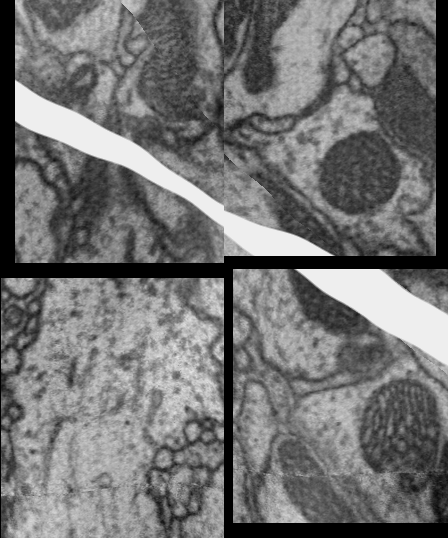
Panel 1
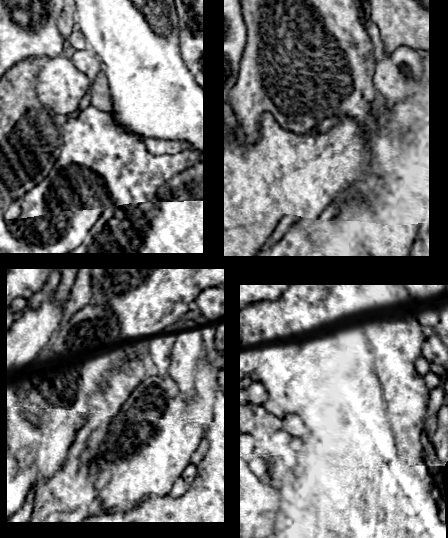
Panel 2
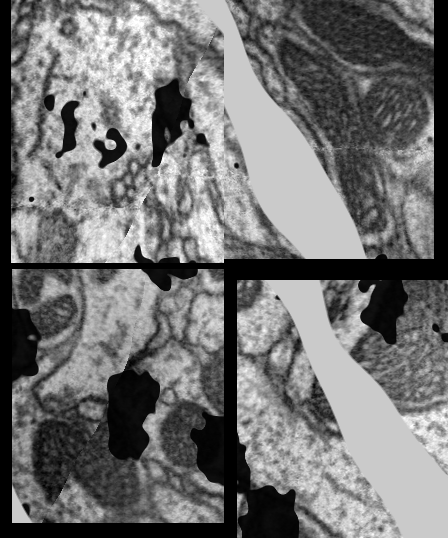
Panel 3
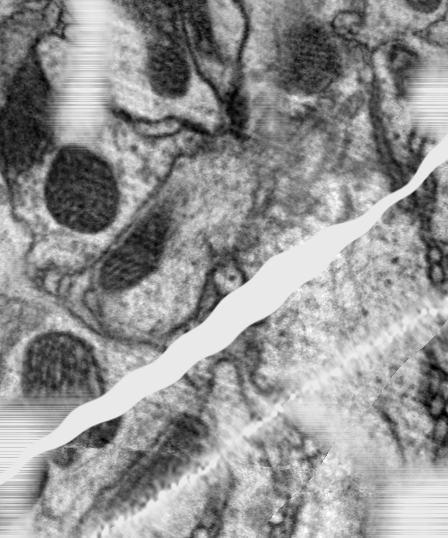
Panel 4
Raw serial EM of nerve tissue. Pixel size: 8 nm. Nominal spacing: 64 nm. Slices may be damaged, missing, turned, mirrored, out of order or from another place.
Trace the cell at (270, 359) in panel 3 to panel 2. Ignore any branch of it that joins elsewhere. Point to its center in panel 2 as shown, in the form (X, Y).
(395, 77)

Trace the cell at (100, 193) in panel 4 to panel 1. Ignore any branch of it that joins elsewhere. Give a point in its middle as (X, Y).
(335, 153)

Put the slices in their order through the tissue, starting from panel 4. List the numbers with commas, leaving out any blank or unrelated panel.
4, 1, 2, 3

